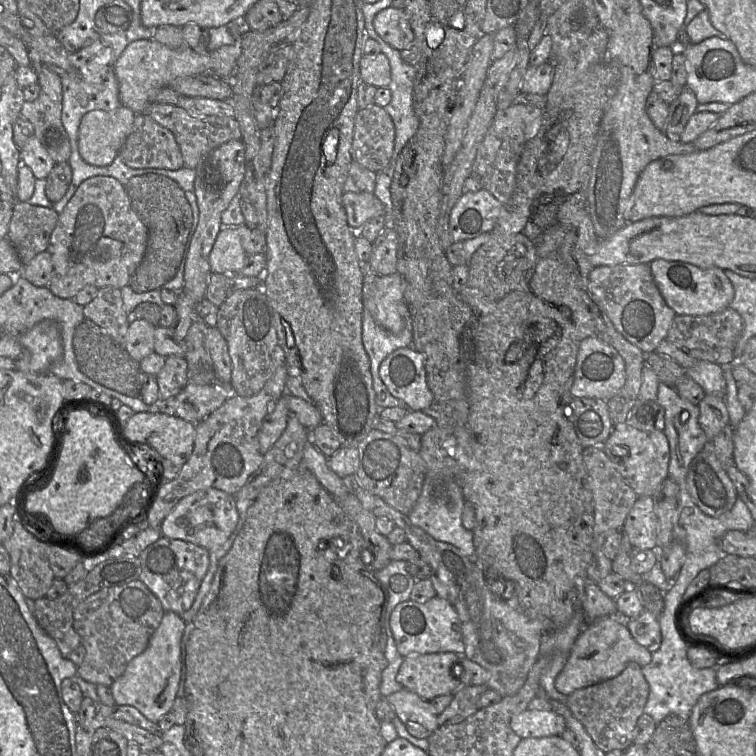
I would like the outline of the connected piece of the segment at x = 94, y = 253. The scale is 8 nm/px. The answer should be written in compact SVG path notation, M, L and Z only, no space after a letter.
M93 176L83 181L77 188L74 195L68 201L63 211L59 214L57 224L51 234L47 251L52 257L53 273L51 280L47 286L51 292L59 298L73 300L76 294L85 286L94 286L97 288L115 287L123 288L128 286L130 277L133 275L139 264L143 260L144 253L148 242L148 228L138 213L132 206L132 203L126 193L125 186L117 179L111 176Z

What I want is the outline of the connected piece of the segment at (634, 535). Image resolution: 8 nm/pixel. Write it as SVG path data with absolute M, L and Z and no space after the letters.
M638 497L628 513L621 531L633 547L655 549L658 535L655 498Z

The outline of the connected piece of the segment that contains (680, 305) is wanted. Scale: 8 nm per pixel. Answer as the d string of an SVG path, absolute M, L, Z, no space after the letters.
M663 259L651 261L649 267L663 299L676 315L709 315L730 307L734 288L720 268L700 268L685 262Z

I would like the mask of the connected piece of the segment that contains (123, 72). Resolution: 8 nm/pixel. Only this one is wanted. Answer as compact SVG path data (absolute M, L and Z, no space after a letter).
M153 39L131 42L115 62L115 76L119 86L121 105L130 108L136 114L144 113L155 102L155 95L178 77L208 75L228 80L235 75L237 61L241 55L240 42L225 45L213 51L200 53L187 45L170 48Z

